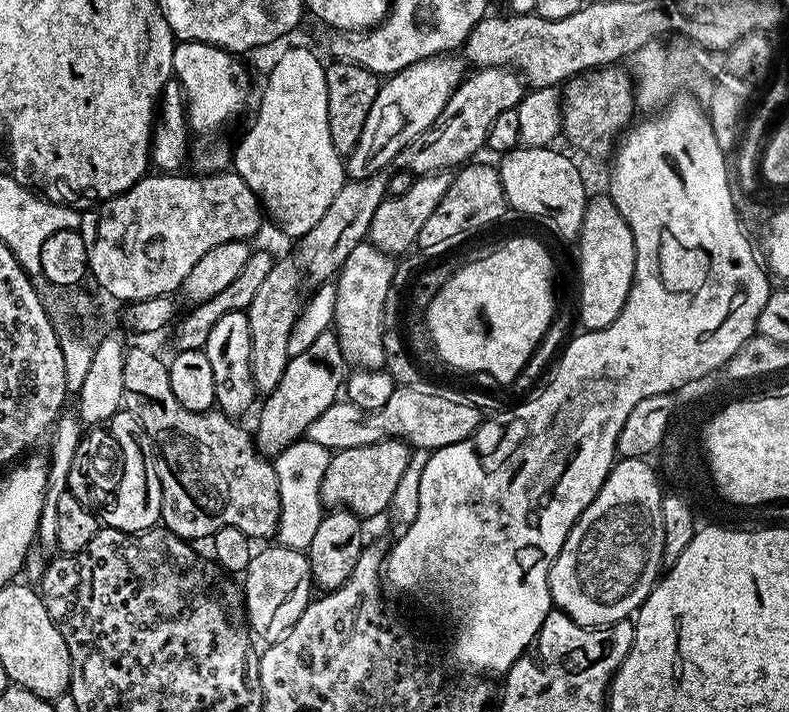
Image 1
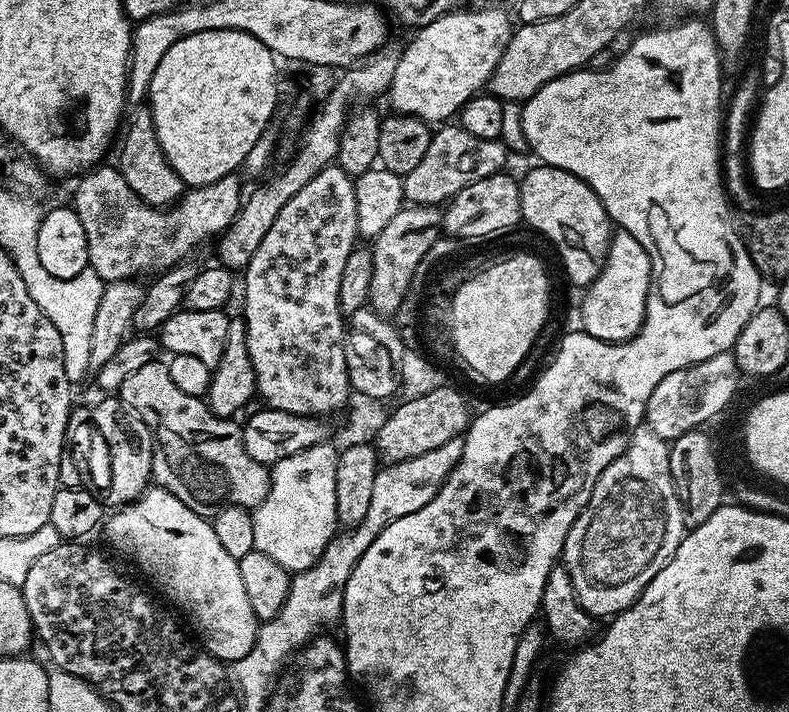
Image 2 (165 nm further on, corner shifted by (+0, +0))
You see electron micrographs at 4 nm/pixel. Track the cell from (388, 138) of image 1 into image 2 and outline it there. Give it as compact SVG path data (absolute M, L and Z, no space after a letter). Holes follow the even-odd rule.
M476 8L473 12L459 10L445 14L429 25L421 27L416 37L399 53L400 61L394 70L390 97L397 113L406 116L417 116L419 120L433 122L448 122L457 115L464 103L477 95L487 85L494 74L506 46L514 31L514 24L508 21L508 16L500 8Z

